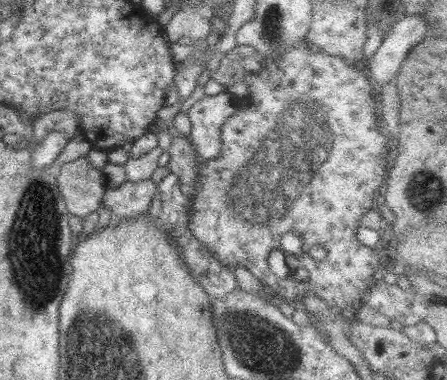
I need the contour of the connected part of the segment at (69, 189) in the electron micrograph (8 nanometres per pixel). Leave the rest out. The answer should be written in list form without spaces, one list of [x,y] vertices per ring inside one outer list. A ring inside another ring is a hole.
[[[87,155],[61,166],[57,181],[70,215],[80,218],[97,211],[105,196],[106,186],[102,171],[89,164]]]

